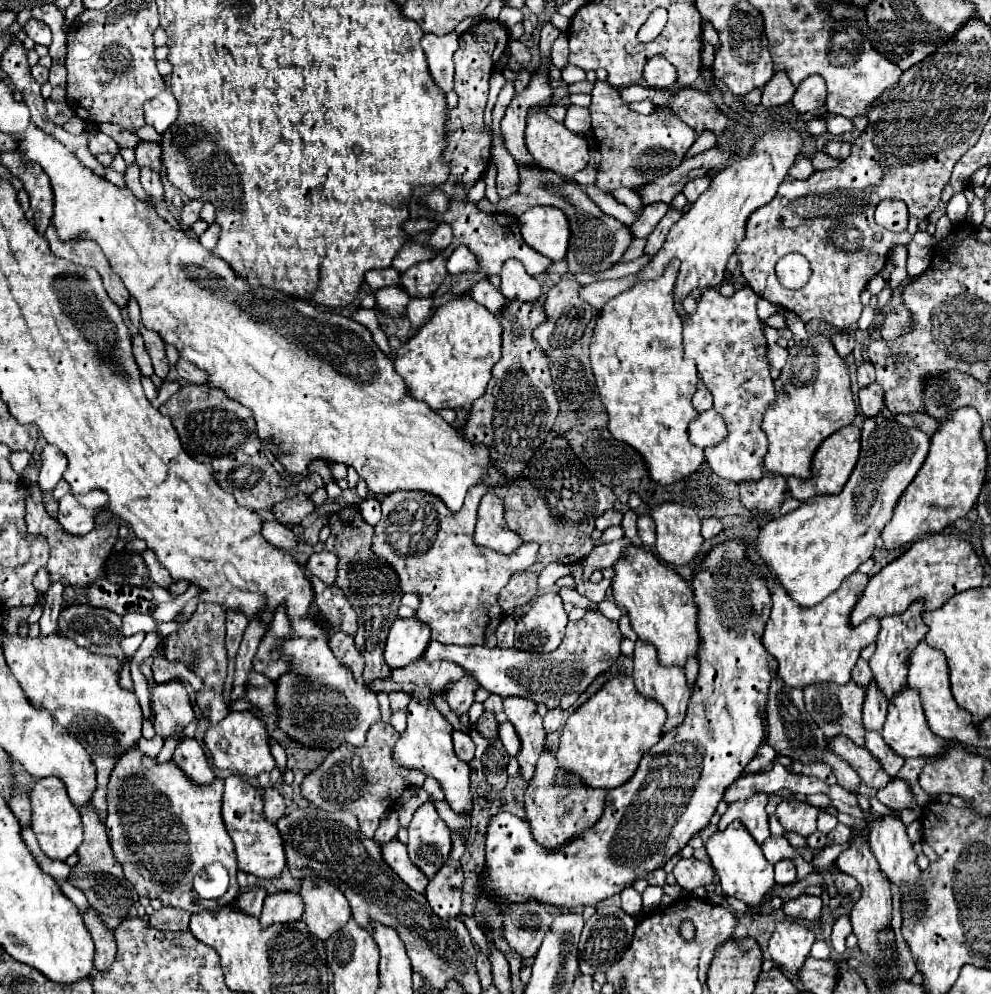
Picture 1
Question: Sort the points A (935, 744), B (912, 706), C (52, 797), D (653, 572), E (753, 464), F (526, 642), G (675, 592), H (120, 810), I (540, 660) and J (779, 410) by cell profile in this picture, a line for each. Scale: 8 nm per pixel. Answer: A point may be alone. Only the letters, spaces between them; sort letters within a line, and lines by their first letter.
A B
C
D G
E
F
H
I
J

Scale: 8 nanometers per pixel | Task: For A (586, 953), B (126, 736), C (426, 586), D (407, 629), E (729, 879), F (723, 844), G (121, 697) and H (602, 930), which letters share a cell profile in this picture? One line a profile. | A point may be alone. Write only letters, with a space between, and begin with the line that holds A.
A H
B G
C
D
E F

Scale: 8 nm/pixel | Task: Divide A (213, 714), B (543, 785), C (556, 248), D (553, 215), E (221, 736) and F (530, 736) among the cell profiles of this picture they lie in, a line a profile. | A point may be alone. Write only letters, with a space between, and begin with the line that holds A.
A
B
C D
E
F

